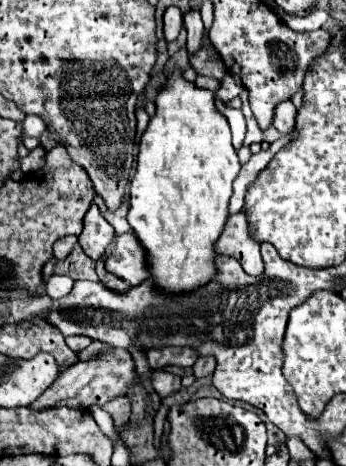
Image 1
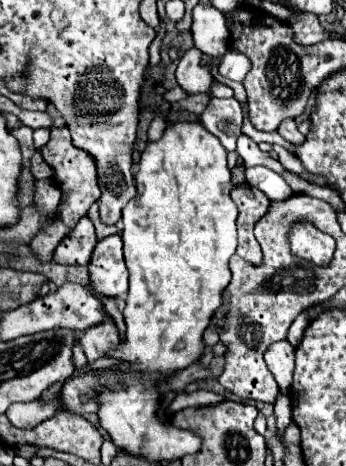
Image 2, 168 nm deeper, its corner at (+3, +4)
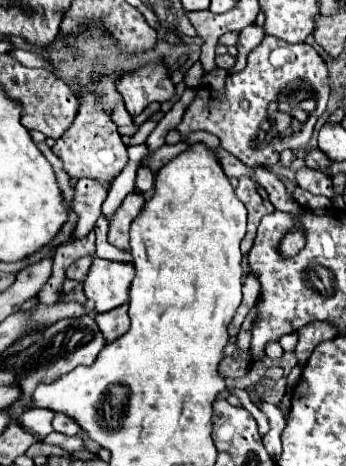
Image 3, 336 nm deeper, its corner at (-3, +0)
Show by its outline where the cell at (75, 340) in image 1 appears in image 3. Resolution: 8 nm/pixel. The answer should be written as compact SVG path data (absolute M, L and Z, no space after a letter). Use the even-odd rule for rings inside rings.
M56 414L54 416L54 432L60 432L64 436L78 436L82 430L78 428L78 424L74 424L74 420L70 420L68 416L62 416L62 414Z

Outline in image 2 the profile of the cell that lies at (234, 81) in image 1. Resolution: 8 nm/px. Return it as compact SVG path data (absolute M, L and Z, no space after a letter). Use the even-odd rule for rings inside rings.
M228 50L222 56L222 64L218 68L220 76L234 80L234 82L242 82L244 76L248 74L248 70L250 70L250 60L244 54L238 54L238 52L232 52L232 50Z

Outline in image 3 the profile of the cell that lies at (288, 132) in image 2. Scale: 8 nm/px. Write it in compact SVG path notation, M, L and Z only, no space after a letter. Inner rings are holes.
M318 148L316 150L310 150L308 156L306 156L306 166L312 168L312 170L328 170L330 168L330 160L324 156L324 152L320 152Z

